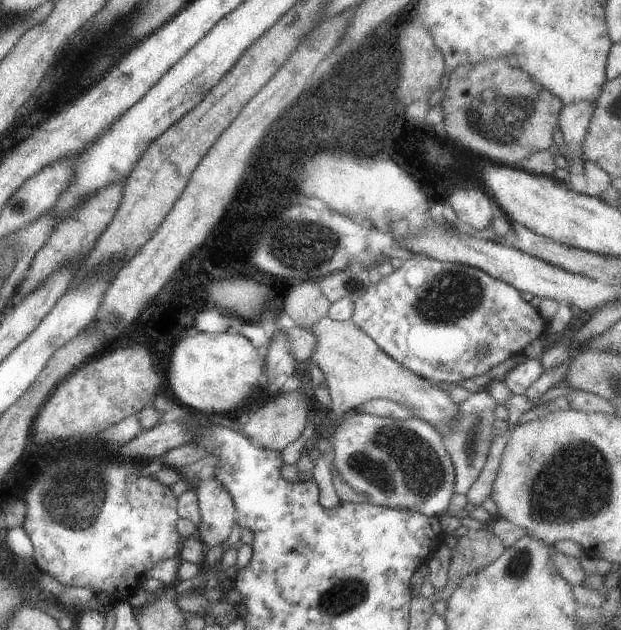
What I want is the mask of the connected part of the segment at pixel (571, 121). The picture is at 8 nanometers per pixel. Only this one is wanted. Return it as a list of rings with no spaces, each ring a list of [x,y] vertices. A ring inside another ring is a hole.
[[[574,101],[574,103],[568,103],[561,107],[557,126],[568,153],[568,155],[562,155],[564,159],[566,159],[565,157],[581,159],[580,145],[582,145],[582,139],[584,139],[592,113],[593,103],[588,103],[588,101],[580,101],[580,103]]]

